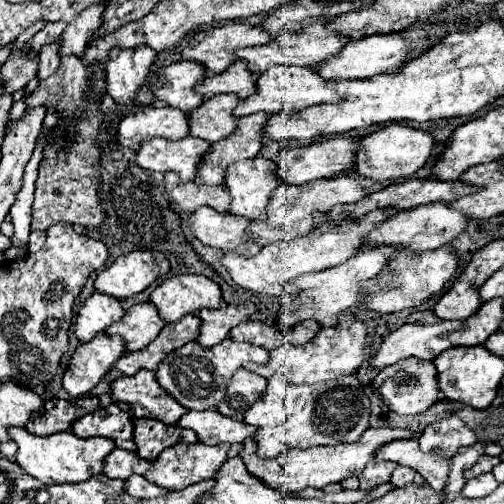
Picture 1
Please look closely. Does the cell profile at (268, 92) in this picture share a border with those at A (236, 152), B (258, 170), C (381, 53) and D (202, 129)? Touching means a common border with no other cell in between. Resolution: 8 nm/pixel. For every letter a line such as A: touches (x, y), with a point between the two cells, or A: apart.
A: touches (254, 113)
B: apart
C: touches (319, 74)
D: touches (234, 109)

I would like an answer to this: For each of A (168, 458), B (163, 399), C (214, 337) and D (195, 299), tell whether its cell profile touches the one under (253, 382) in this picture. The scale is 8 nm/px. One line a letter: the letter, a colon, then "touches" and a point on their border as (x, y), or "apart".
A: apart
B: apart
C: apart
D: apart

